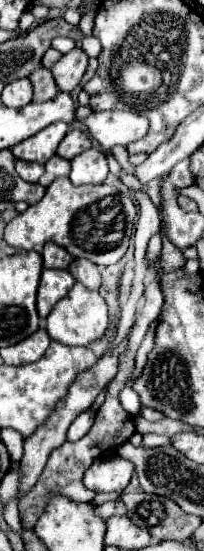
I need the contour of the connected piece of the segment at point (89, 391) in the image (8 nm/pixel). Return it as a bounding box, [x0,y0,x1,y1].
[20,338,130,494]

